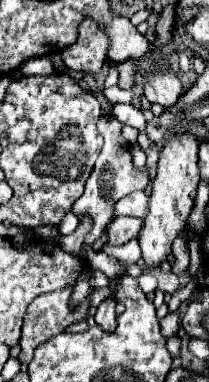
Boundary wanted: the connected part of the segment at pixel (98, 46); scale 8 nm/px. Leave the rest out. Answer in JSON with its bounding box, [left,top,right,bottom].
[61,16,107,74]

